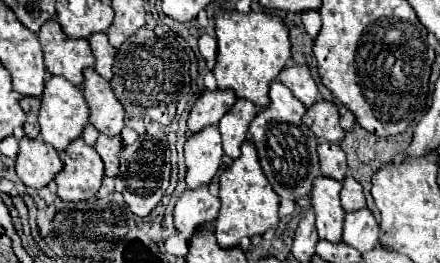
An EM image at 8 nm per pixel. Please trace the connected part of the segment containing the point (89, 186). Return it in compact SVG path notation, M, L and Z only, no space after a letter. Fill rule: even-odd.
M79 136L79 140L67 146L67 152L61 152L61 160L63 170L55 176L61 200L77 202L91 198L99 190L103 178L101 156Z

